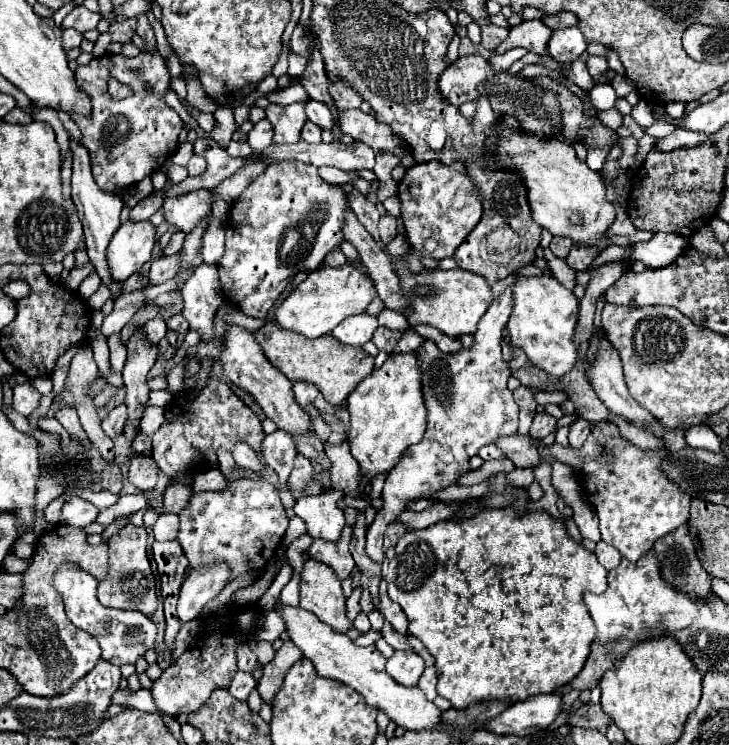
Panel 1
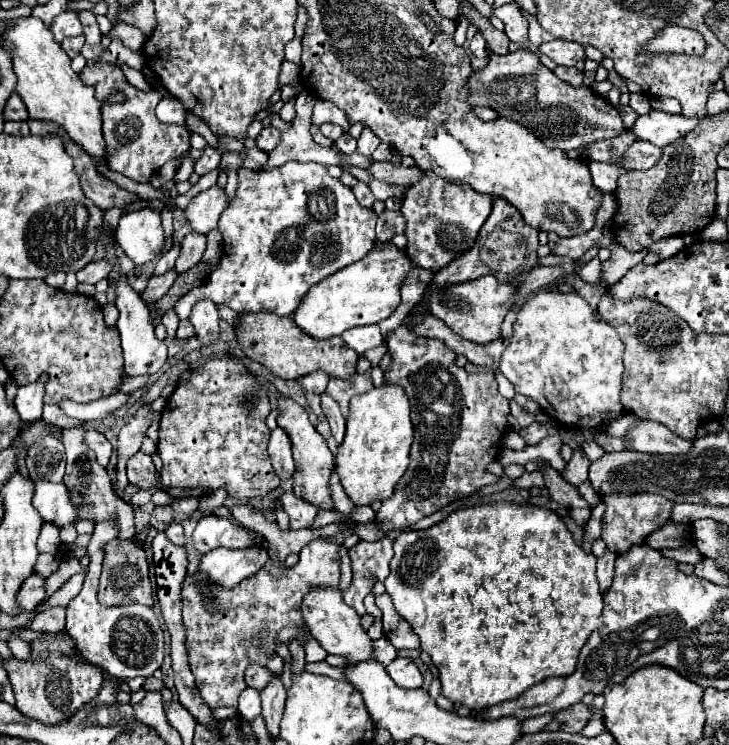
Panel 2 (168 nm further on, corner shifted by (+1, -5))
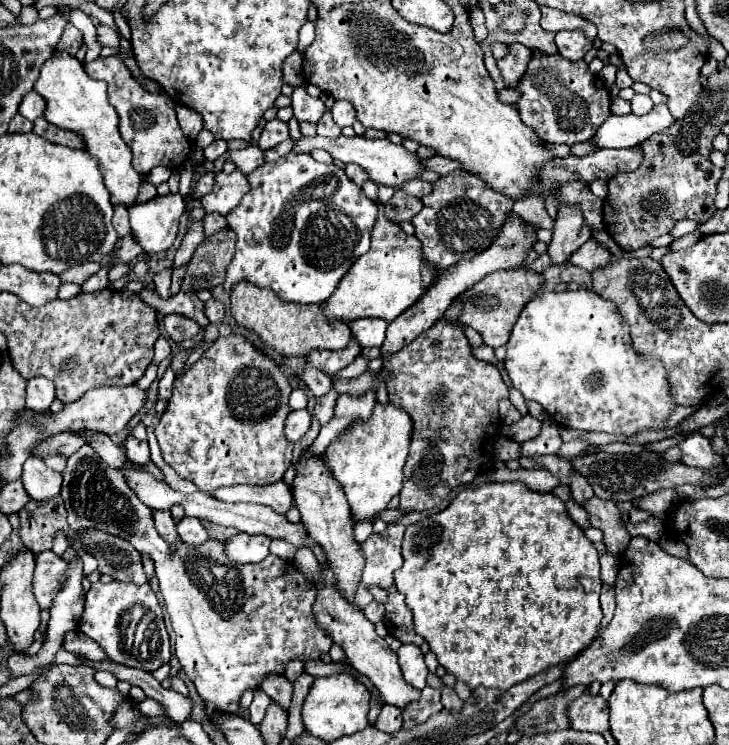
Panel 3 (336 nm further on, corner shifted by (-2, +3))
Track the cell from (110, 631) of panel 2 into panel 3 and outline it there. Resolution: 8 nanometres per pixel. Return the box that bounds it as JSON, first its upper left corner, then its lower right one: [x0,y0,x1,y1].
[80,583,170,671]

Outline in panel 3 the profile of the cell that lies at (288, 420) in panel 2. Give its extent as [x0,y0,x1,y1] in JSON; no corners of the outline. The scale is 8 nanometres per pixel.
[292,459,366,603]

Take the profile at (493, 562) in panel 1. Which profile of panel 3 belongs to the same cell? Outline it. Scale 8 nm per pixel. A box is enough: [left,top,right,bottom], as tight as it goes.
[394,481,602,691]

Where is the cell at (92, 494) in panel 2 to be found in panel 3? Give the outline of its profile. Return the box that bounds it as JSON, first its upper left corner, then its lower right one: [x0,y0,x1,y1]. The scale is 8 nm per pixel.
[62,445,336,719]

